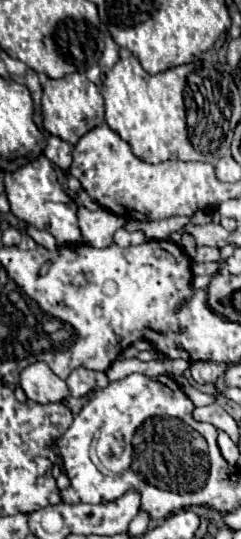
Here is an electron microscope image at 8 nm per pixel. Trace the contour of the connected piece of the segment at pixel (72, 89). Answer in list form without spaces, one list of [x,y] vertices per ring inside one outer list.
[[[38,74],[42,84],[42,118],[46,132],[62,138],[64,142],[76,146],[76,142],[96,126],[104,124],[104,100],[96,84],[92,84],[84,74],[68,74],[60,80],[52,80],[46,74]]]

